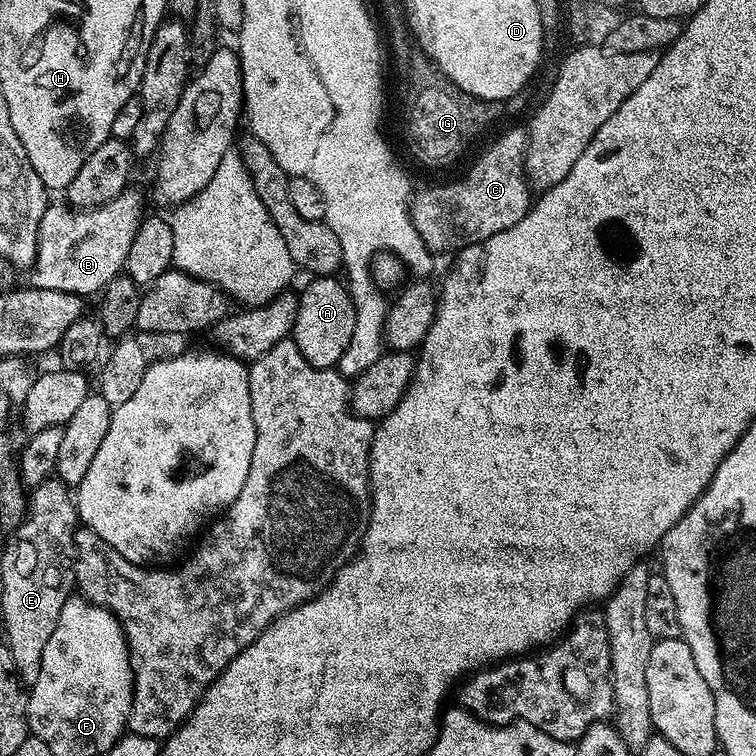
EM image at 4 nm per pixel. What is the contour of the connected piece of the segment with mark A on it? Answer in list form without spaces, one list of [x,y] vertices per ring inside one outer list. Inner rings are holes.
[[[318,276],[309,281],[298,292],[300,301],[291,339],[296,341],[302,358],[306,358],[308,364],[316,368],[336,368],[343,361],[346,346],[350,346],[356,325],[352,294],[343,283],[339,284],[336,276]]]

